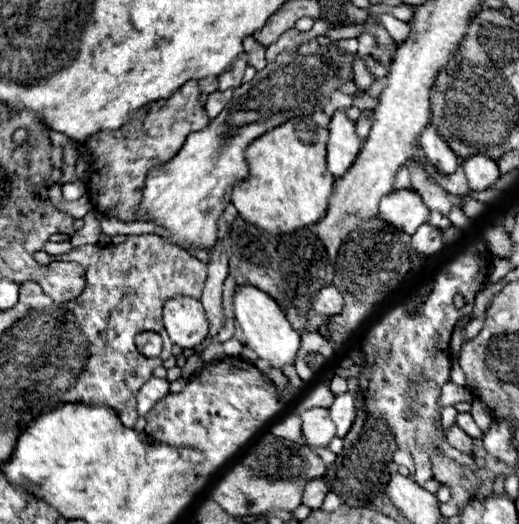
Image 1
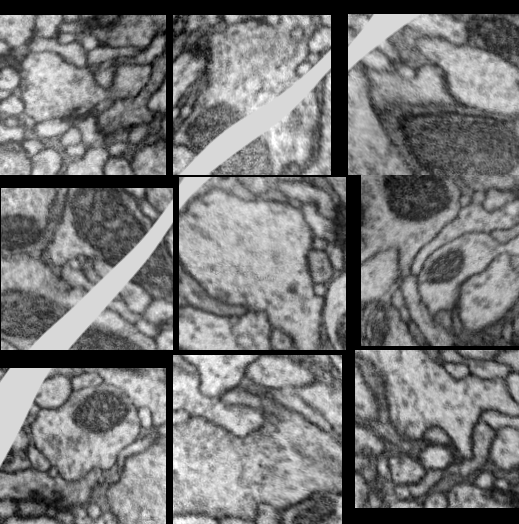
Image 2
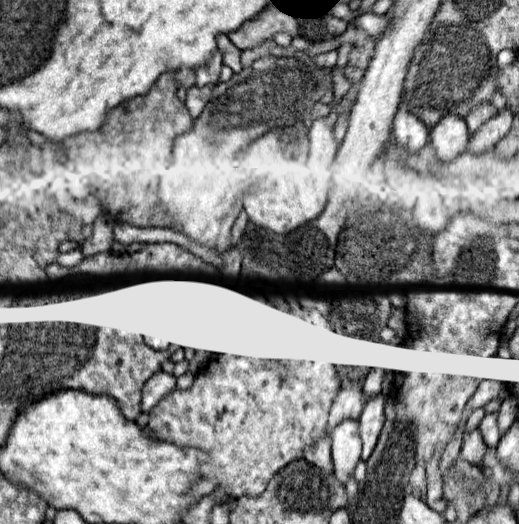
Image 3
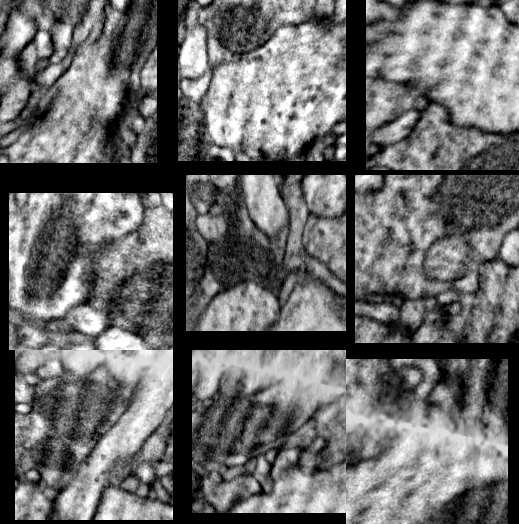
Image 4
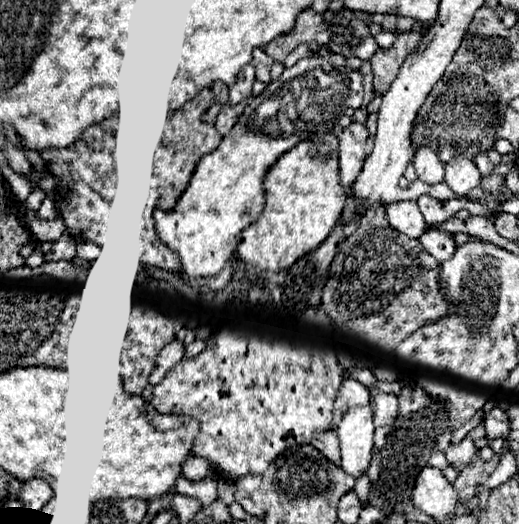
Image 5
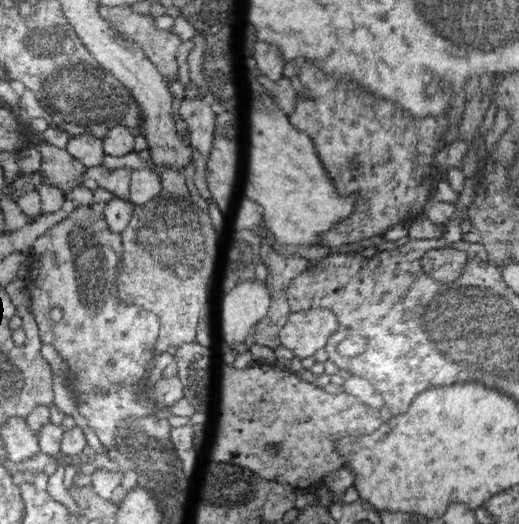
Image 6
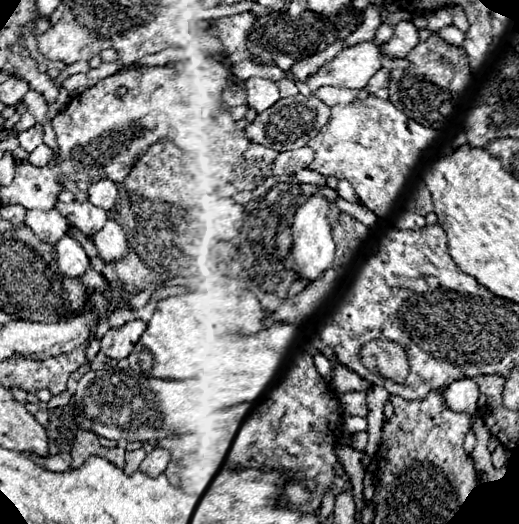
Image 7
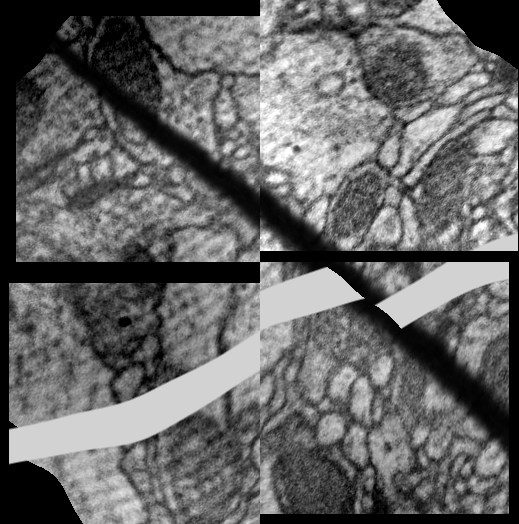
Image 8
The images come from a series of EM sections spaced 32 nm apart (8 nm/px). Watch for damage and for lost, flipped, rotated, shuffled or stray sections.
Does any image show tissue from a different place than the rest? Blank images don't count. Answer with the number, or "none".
2

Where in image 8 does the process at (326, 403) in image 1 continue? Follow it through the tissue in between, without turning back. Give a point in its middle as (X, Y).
(390, 155)

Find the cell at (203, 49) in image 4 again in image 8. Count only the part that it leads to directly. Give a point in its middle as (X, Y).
(423, 134)

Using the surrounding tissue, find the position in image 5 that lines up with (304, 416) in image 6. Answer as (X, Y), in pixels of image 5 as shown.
(220, 385)

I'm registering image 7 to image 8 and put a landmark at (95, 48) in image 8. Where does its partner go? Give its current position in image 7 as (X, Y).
(499, 361)

